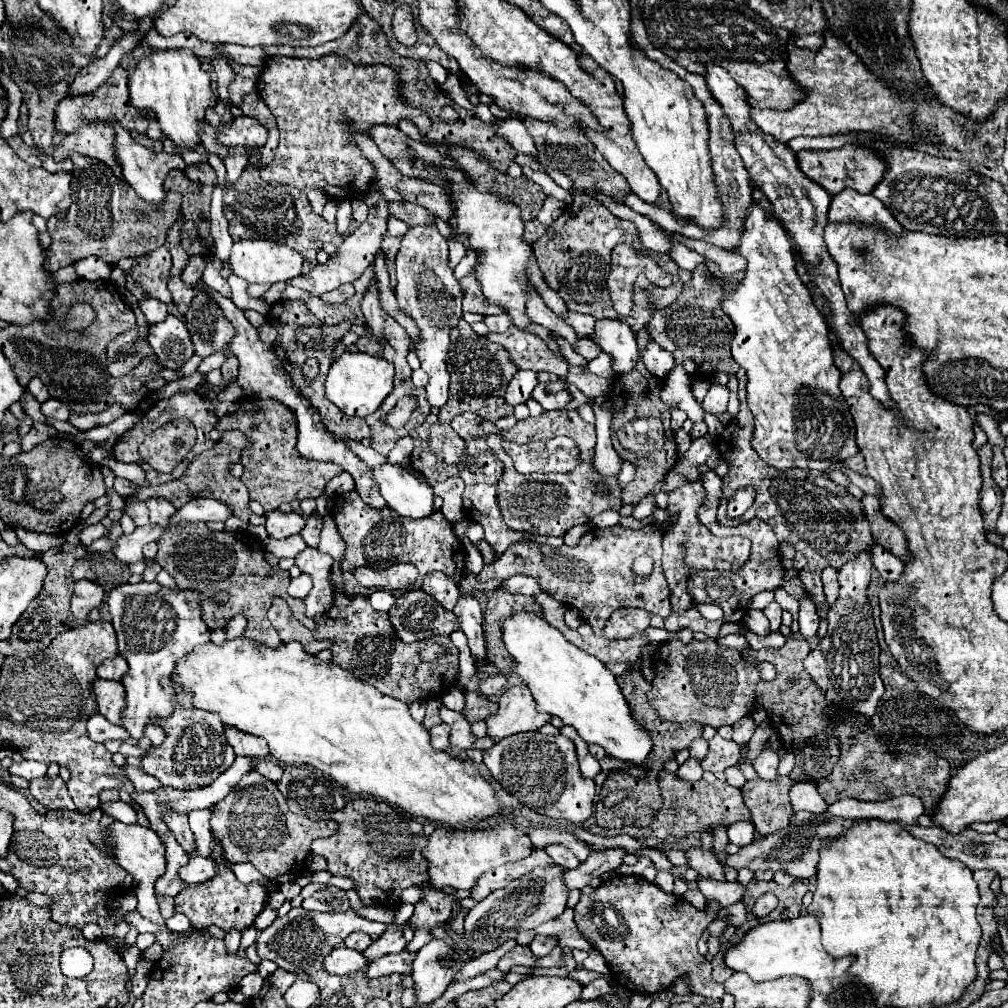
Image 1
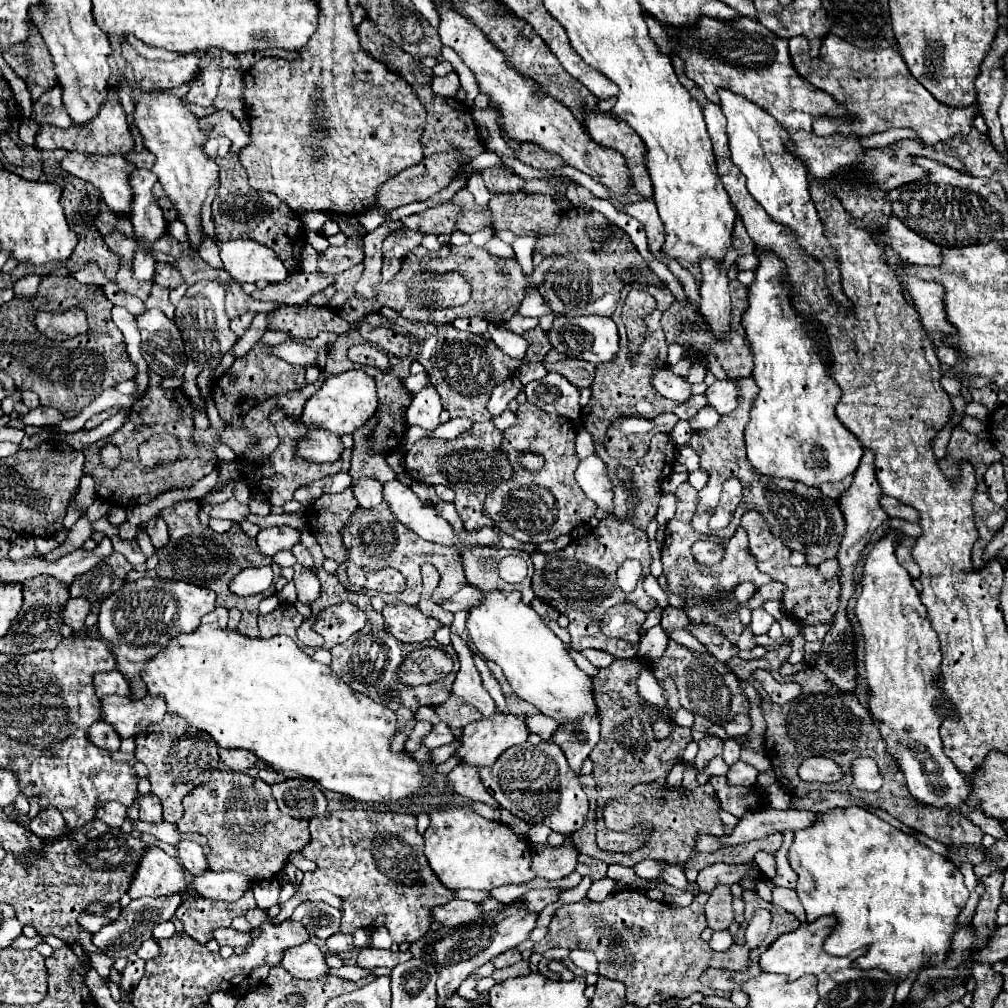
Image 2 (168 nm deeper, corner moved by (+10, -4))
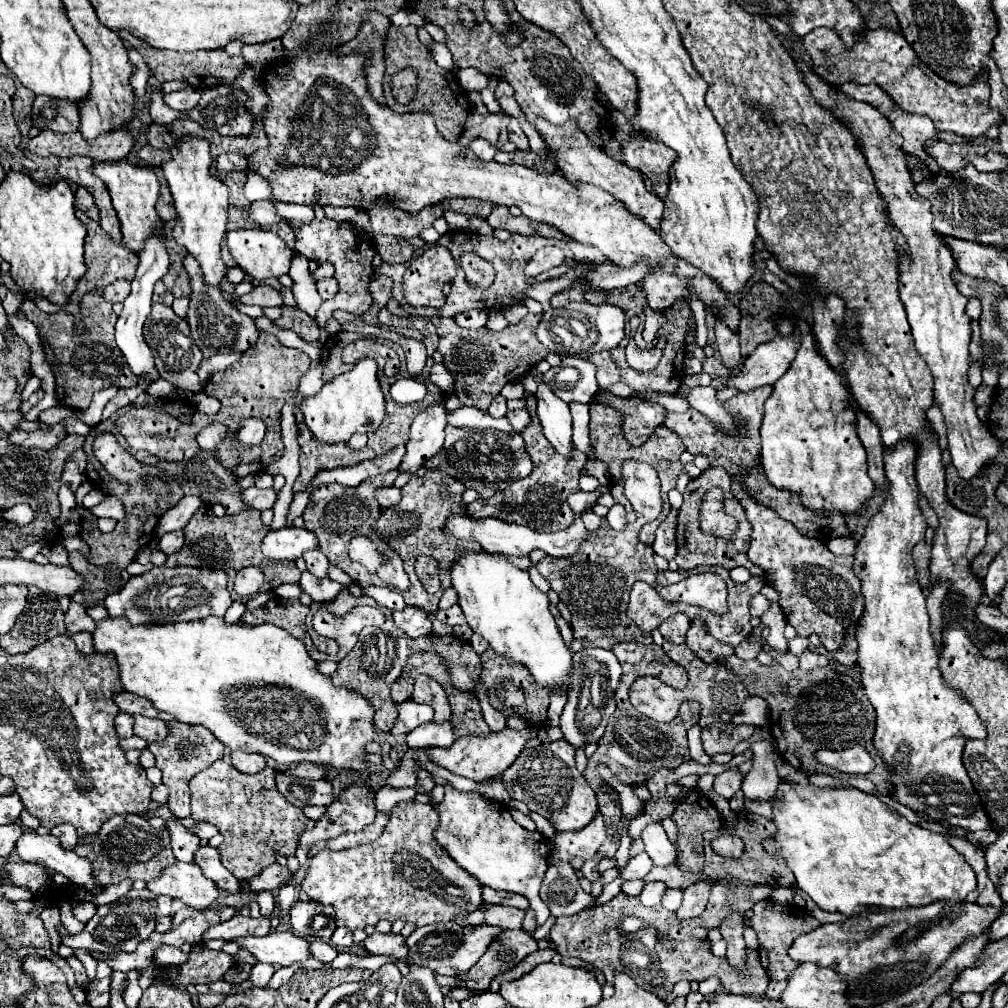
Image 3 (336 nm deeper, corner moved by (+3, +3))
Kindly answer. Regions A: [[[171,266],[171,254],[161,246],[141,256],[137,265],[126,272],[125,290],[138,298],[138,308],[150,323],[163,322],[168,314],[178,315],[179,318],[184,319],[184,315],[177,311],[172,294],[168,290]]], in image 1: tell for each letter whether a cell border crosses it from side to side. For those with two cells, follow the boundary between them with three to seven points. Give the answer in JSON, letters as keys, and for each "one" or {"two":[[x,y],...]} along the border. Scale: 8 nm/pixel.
{"A":{"two":[[138,300],[143,297],[154,297],[166,305],[168,313]]}}

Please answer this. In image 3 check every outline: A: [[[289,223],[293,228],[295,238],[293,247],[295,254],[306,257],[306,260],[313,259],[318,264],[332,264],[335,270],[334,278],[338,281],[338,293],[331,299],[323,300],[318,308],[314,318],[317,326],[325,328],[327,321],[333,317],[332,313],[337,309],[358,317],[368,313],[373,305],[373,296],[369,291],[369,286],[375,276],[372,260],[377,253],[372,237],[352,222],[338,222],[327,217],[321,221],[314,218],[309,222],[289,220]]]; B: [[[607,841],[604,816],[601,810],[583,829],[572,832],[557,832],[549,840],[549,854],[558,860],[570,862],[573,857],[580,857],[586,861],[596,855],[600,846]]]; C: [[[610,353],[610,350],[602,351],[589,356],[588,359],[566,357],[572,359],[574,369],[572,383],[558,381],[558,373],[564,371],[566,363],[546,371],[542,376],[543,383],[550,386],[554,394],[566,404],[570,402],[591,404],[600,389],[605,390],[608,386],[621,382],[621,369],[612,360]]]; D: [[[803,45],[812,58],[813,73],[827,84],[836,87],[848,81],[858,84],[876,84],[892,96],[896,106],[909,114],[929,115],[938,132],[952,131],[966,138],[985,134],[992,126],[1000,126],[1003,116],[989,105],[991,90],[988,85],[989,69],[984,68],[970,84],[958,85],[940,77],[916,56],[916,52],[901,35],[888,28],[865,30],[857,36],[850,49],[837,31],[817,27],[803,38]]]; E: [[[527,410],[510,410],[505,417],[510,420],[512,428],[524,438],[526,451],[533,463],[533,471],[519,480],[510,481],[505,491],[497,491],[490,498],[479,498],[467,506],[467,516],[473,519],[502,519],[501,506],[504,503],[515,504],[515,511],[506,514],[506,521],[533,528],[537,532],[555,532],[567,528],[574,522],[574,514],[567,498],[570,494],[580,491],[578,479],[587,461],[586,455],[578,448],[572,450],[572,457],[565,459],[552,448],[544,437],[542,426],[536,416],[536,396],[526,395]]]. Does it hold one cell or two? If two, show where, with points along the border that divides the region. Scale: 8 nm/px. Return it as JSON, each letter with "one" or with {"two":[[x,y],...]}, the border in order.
{"A":"one","B":"one","C":{"two":[[588,358],[596,367],[595,377],[600,388]]},"D":"one","E":{"two":[[527,410],[532,419],[531,423],[520,433]]}}

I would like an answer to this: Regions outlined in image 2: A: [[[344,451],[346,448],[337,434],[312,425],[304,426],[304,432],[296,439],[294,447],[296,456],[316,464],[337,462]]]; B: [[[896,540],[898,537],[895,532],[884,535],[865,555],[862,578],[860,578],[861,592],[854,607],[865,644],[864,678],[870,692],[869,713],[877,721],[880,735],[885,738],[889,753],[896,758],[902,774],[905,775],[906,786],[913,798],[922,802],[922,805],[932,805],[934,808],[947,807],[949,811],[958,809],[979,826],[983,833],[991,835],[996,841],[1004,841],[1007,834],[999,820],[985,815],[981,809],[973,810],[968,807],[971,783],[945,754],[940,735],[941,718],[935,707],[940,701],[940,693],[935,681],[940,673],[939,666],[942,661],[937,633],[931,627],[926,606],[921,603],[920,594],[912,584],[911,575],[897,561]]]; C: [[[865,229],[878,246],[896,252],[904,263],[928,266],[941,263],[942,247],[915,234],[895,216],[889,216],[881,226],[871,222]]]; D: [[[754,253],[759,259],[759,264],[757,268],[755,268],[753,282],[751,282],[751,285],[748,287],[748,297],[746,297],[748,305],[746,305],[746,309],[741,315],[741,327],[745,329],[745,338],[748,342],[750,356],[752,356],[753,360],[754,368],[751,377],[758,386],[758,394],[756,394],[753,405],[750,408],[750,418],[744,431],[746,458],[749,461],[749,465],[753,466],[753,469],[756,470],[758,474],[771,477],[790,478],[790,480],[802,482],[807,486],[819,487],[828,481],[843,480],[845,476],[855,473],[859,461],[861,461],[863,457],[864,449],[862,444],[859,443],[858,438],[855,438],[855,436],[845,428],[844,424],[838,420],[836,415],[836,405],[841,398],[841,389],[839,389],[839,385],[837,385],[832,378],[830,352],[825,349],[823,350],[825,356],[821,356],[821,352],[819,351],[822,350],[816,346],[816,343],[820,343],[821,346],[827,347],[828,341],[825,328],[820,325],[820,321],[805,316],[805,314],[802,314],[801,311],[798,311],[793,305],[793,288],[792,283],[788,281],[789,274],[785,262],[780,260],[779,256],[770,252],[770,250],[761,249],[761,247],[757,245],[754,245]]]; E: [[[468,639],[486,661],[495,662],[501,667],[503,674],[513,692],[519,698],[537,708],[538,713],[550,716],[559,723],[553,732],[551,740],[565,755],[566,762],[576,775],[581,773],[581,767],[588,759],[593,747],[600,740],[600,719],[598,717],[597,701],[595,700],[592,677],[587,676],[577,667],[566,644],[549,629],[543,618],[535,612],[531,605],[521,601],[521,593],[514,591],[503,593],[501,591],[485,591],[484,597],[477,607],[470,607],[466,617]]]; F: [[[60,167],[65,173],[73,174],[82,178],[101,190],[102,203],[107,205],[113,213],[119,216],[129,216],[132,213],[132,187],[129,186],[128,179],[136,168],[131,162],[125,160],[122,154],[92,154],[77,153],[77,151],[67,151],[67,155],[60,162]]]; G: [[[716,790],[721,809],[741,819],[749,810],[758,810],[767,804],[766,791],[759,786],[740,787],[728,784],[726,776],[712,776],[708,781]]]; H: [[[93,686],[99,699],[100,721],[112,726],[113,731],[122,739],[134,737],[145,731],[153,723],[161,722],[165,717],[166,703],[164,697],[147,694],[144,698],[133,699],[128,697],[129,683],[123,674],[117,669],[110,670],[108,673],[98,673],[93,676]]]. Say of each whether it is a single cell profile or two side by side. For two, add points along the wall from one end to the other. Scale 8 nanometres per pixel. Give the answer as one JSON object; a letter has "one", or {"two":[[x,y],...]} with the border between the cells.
{"A":"one","B":"one","C":"one","D":"one","E":{"two":[[597,717],[586,716],[581,721],[566,722],[563,725],[559,725]]},"F":"one","G":"one","H":{"two":[[127,696],[112,693],[104,695],[100,699]]}}

